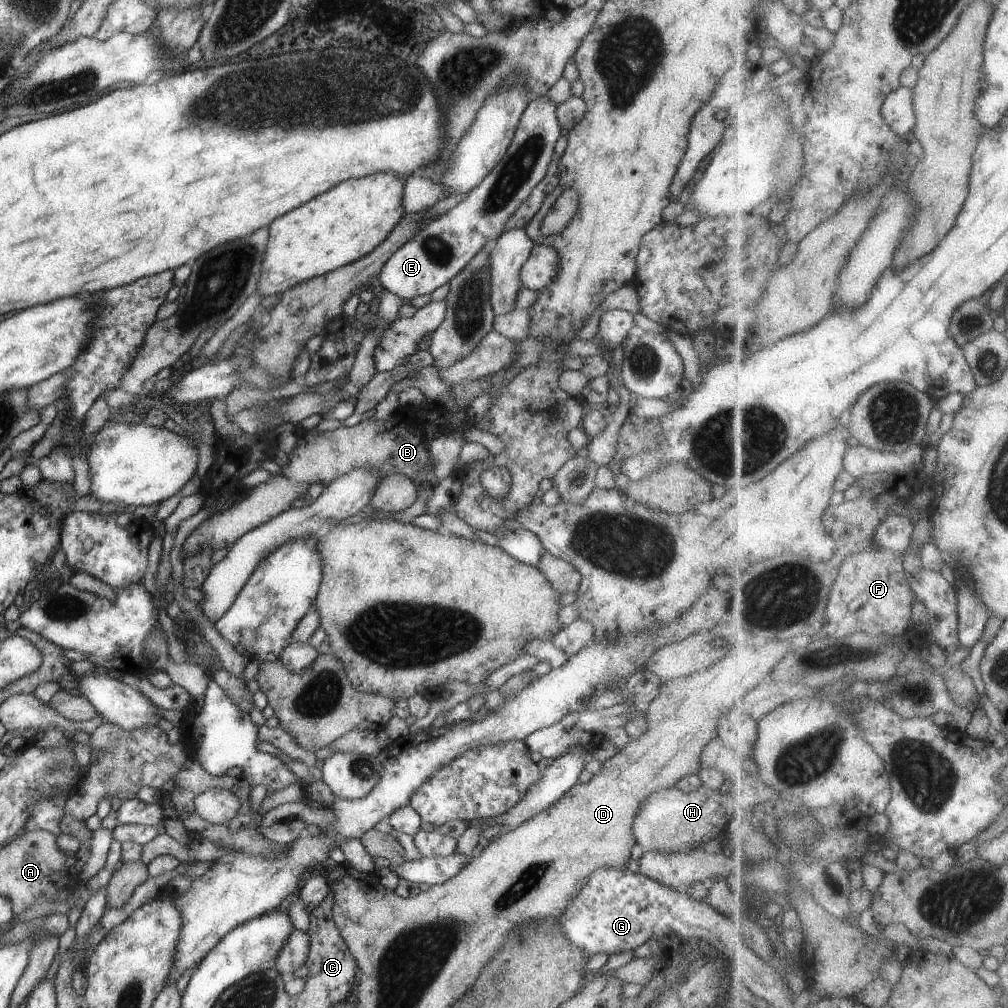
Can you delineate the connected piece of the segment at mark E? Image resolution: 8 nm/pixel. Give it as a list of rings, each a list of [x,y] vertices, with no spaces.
[[[548,94],[528,103],[520,116],[512,142],[496,168],[469,192],[468,197],[448,212],[429,220],[420,232],[416,232],[388,258],[378,274],[385,290],[399,296],[404,302],[416,296],[432,295],[436,289],[460,274],[484,246],[506,231],[506,220],[514,216],[518,206],[530,197],[538,182],[546,177],[555,144],[561,136],[556,110]]]

